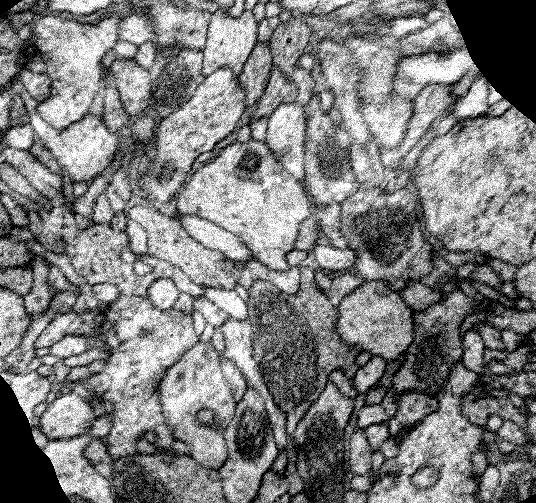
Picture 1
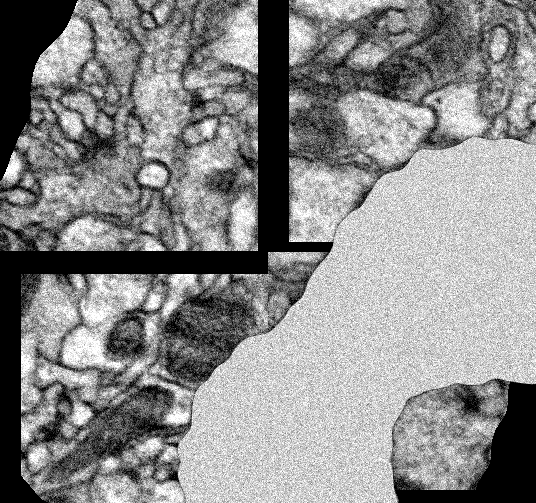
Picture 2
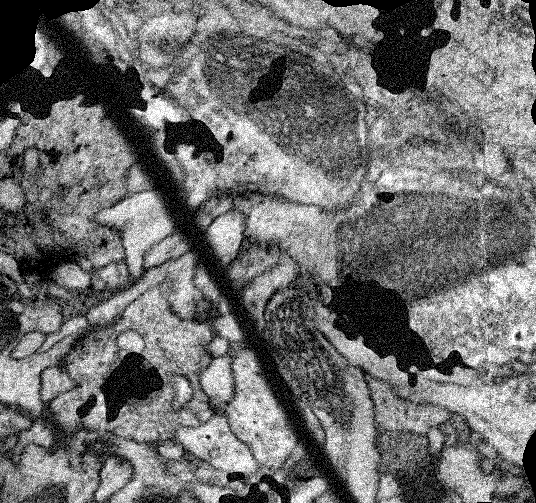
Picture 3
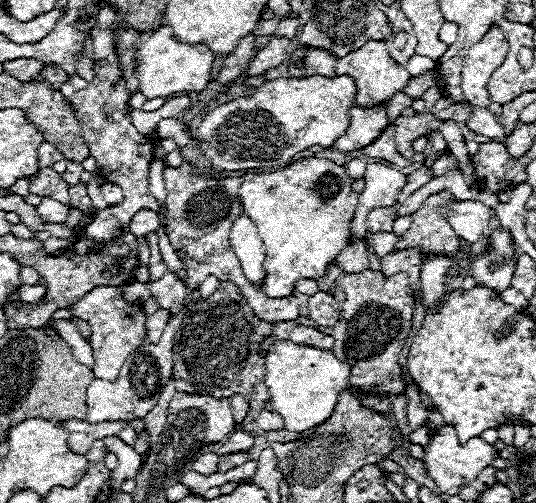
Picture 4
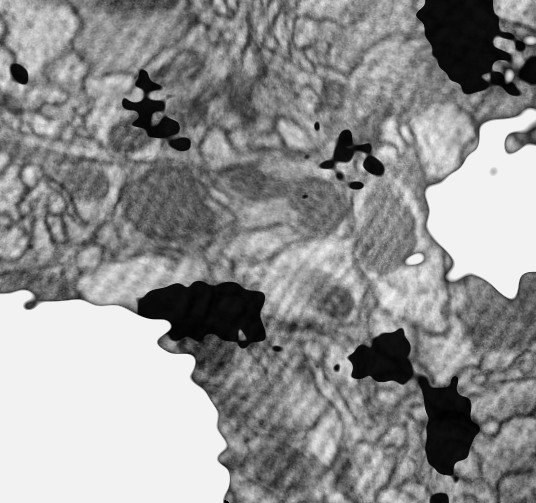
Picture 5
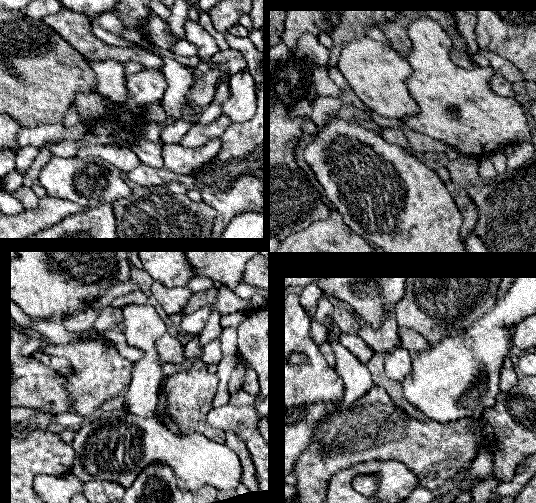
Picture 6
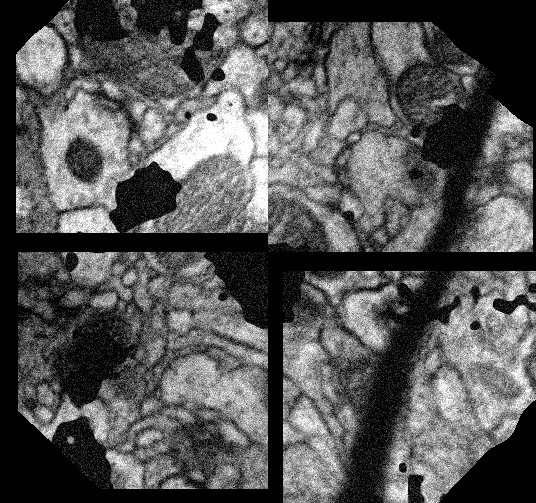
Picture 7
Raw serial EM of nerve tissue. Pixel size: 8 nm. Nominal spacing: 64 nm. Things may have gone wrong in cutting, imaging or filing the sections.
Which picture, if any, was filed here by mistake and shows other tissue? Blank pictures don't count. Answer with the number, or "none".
3

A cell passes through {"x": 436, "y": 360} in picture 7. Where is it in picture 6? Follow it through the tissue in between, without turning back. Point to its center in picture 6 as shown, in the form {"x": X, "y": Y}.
{"x": 355, "y": 375}

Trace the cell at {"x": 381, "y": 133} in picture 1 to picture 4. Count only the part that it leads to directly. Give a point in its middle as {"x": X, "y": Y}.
{"x": 432, "y": 291}

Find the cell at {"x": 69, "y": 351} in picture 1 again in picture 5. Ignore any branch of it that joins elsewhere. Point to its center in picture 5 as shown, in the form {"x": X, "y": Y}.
{"x": 281, "y": 32}

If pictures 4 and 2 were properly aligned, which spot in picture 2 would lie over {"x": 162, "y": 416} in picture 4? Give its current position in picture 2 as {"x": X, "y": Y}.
{"x": 127, "y": 384}

